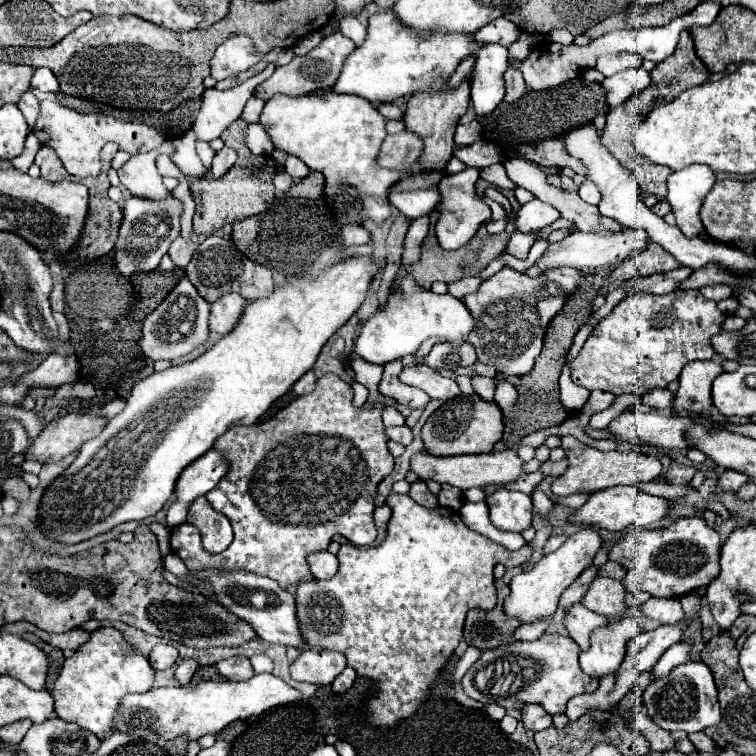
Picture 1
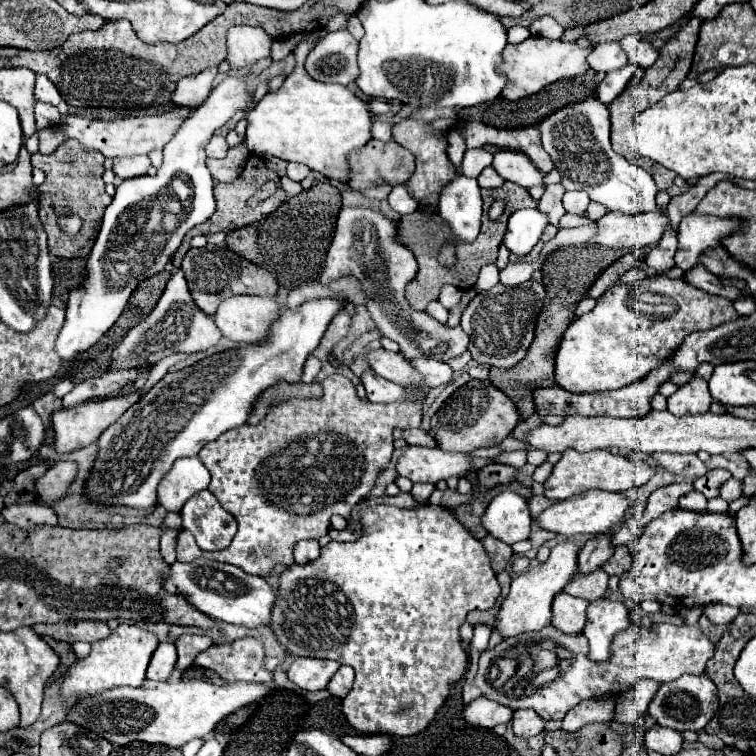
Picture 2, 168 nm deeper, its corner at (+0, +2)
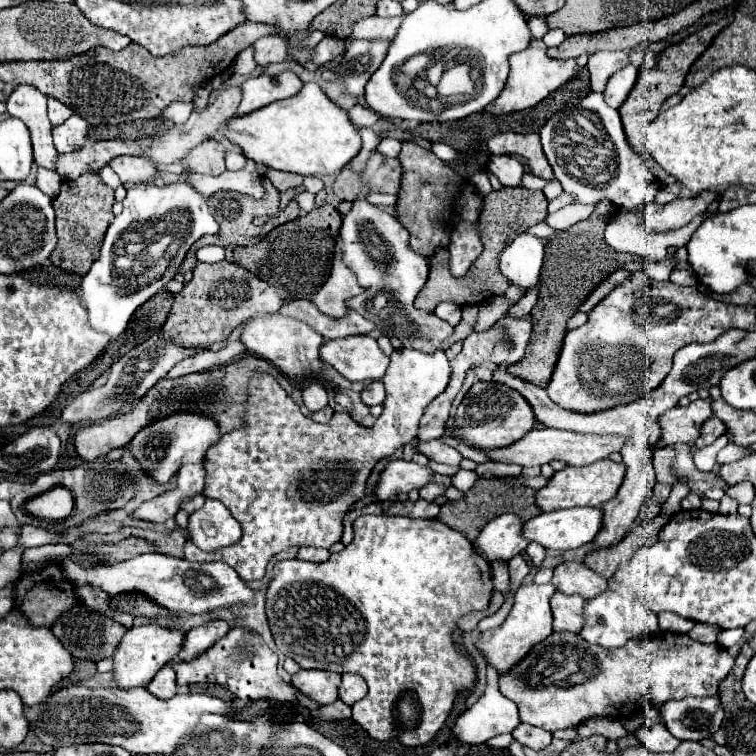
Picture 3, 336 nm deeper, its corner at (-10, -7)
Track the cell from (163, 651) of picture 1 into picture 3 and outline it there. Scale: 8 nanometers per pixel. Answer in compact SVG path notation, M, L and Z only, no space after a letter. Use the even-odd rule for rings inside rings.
M165 665L165 667L153 677L153 681L147 685L147 691L151 691L151 695L155 695L157 699L171 699L171 697L177 693L175 671L171 669L171 665Z

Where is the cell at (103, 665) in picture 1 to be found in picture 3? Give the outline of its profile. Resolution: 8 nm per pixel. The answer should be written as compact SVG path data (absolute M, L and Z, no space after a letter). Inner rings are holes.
M149 623L149 625L141 625L141 627L131 627L121 645L117 647L113 661L115 661L115 685L123 687L123 689L131 689L131 687L147 687L147 683L155 677L155 673L169 661L173 661L173 657L177 657L177 653L183 649L183 639L185 633L177 627L169 629L169 627L161 627L157 623Z

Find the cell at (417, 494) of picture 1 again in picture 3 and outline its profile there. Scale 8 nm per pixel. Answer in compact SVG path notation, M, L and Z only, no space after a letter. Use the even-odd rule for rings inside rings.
M435 475L435 479L431 479L431 483L427 483L427 485L423 485L423 487L419 489L419 493L421 493L421 497L423 497L425 501L433 501L435 497L439 497L439 495L445 493L445 489L447 489L449 483L451 483L449 477L445 477L445 475Z

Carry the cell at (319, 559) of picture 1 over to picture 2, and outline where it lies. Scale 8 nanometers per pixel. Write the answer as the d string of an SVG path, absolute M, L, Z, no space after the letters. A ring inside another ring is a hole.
M303 540L295 546L295 562L297 564L309 564L321 556L321 546L317 540Z

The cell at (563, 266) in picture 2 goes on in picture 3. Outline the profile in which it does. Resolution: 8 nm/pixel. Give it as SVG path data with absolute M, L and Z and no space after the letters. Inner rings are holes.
M601 201L597 203L595 211L591 213L589 219L583 219L575 225L571 225L565 231L559 231L547 245L545 245L545 259L543 259L543 271L541 271L541 281L539 281L539 299L531 311L531 321L533 321L533 333L531 333L531 343L527 345L527 355L523 361L509 365L509 373L535 383L539 387L547 387L555 361L559 357L563 337L567 333L565 323L567 319L577 311L577 307L587 299L587 295L607 277L611 271L619 269L623 263L633 261L635 257L631 253L619 253L611 249L605 239L603 231L613 217L613 213L619 213L619 209L613 203Z

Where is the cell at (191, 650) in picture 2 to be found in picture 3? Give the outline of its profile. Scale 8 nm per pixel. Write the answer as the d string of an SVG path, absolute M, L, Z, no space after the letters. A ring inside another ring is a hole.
M211 621L207 625L199 625L193 627L187 637L185 637L185 647L183 651L177 655L179 659L193 659L195 655L203 653L205 649L209 649L215 641L219 641L227 631L231 629L231 625L227 621Z

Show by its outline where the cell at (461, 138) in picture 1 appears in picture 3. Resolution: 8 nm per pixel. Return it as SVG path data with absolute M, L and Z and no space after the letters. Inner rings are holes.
M497 133L487 143L493 155L517 155L521 157L529 171L541 179L553 179L553 171L543 155L541 141L537 133L521 135L521 133Z

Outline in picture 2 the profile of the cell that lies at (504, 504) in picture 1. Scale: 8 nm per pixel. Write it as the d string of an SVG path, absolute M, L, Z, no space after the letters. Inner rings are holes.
M511 490L497 494L483 514L483 526L491 536L507 544L527 540L531 532L531 514L527 500Z

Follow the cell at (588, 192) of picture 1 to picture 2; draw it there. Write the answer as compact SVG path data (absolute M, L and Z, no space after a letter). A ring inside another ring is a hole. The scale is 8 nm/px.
M565 192L563 196L563 206L571 214L585 214L589 202L589 194L585 192Z

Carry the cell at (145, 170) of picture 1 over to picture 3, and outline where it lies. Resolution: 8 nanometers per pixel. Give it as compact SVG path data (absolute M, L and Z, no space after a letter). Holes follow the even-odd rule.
M115 157L111 159L109 167L119 175L123 183L151 179L157 171L153 163L149 163L145 157Z

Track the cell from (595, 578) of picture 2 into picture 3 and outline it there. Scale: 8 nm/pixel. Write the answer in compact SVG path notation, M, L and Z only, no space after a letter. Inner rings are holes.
M565 561L553 569L551 585L555 585L557 591L565 595L579 595L583 599L591 599L607 589L607 579L603 579L599 573L591 571L583 563Z

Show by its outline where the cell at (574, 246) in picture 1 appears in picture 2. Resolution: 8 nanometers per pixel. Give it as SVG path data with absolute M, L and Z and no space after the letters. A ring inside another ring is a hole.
M663 210L633 216L607 212L601 220L597 220L597 234L587 244L605 246L609 250L637 250L659 242L667 222L669 218Z

